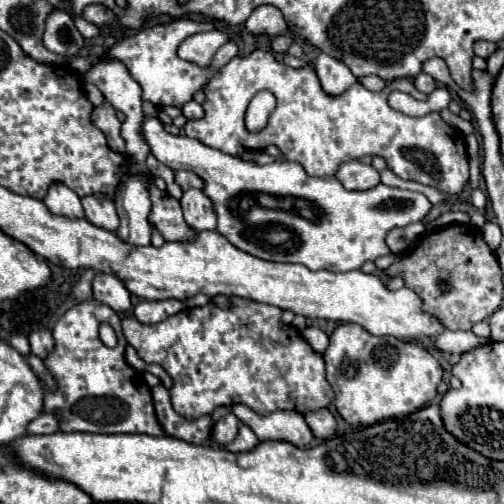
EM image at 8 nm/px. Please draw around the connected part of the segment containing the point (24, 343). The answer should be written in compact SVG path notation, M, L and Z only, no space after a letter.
M14 334L14 336L10 338L10 346L16 348L24 358L30 356L30 344L28 344L28 338L26 338L26 336L22 336L22 334Z

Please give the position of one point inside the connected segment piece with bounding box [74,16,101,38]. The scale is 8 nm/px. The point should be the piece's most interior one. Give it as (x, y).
(88, 30)

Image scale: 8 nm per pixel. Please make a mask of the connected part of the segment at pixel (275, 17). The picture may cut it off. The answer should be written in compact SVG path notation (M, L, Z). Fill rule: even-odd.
M258 6L250 18L246 20L246 30L250 34L266 34L266 36L278 36L286 30L286 20L282 12L276 6Z

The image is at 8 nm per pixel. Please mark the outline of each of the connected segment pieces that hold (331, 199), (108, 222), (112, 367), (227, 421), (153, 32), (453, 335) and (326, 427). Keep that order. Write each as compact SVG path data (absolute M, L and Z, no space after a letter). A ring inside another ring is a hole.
M144 116L142 134L150 146L150 152L172 170L192 170L204 182L204 194L214 202L214 210L218 216L216 232L220 232L230 244L248 252L256 258L270 262L290 262L304 264L310 270L334 270L348 272L360 270L366 260L376 260L380 256L390 254L386 248L386 236L394 228L404 228L412 222L420 222L428 210L432 208L430 200L420 192L390 188L378 184L364 192L348 192L334 176L332 178L314 178L304 172L300 164L294 162L272 162L266 166L258 166L252 162L244 162L238 156L224 154L202 142L188 136L172 136L162 128L162 122L154 116Z
M86 196L82 198L82 206L84 206L88 222L108 232L118 230L118 224L120 224L118 212L114 208L114 202L110 202L106 196Z
M94 300L82 302L68 310L54 326L54 352L44 360L46 370L54 376L56 380L56 390L50 390L44 382L44 412L54 414L58 418L60 430L62 432L98 432L98 434L150 434L150 436L164 436L156 416L154 416L154 404L152 404L152 394L150 388L144 380L144 376L128 366L124 360L124 350L128 346L126 336L122 332L122 322L120 316L112 310L106 308L104 304L98 304ZM102 322L112 324L118 336L118 346L116 348L106 348L100 338L98 338L98 326Z
M226 414L224 418L220 418L214 426L214 442L218 444L228 444L234 440L234 436L238 434L238 418L234 414Z
M180 18L180 20L168 22L168 24L142 28L136 34L130 34L130 36L122 38L122 42L114 44L108 52L108 58L122 60L130 68L130 74L142 86L142 100L150 100L156 106L182 108L186 102L190 102L194 98L194 94L198 90L204 90L206 84L210 82L210 78L216 72L220 72L238 54L238 46L234 42L226 42L218 48L214 62L204 68L180 60L176 54L176 48L180 46L180 42L186 36L190 36L198 30L214 30L214 24L212 22L198 22L198 20L190 20L190 18Z
M444 330L442 336L434 338L434 342L442 352L466 354L466 352L478 348L478 346L488 344L488 338L480 338L474 332L450 332L450 330Z
M328 410L308 412L308 414L304 414L304 418L310 424L310 428L312 428L316 438L322 438L322 440L332 438L332 434L336 430L336 420L334 420L334 416Z

